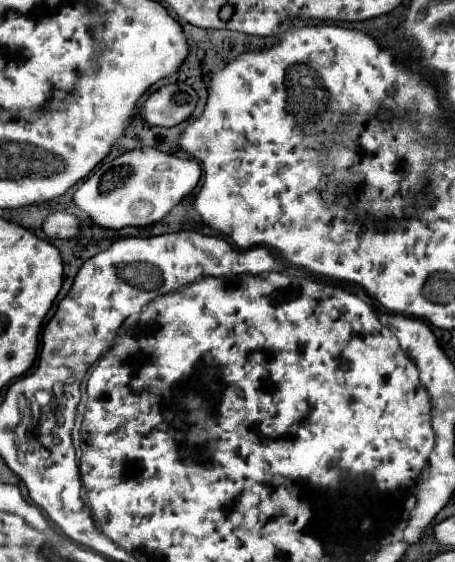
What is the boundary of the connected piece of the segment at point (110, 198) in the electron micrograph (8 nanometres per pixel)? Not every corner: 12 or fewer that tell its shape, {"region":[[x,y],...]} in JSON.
{"region":[[154,147],[106,161],[72,201],[106,229],[160,221],[200,165]]}

